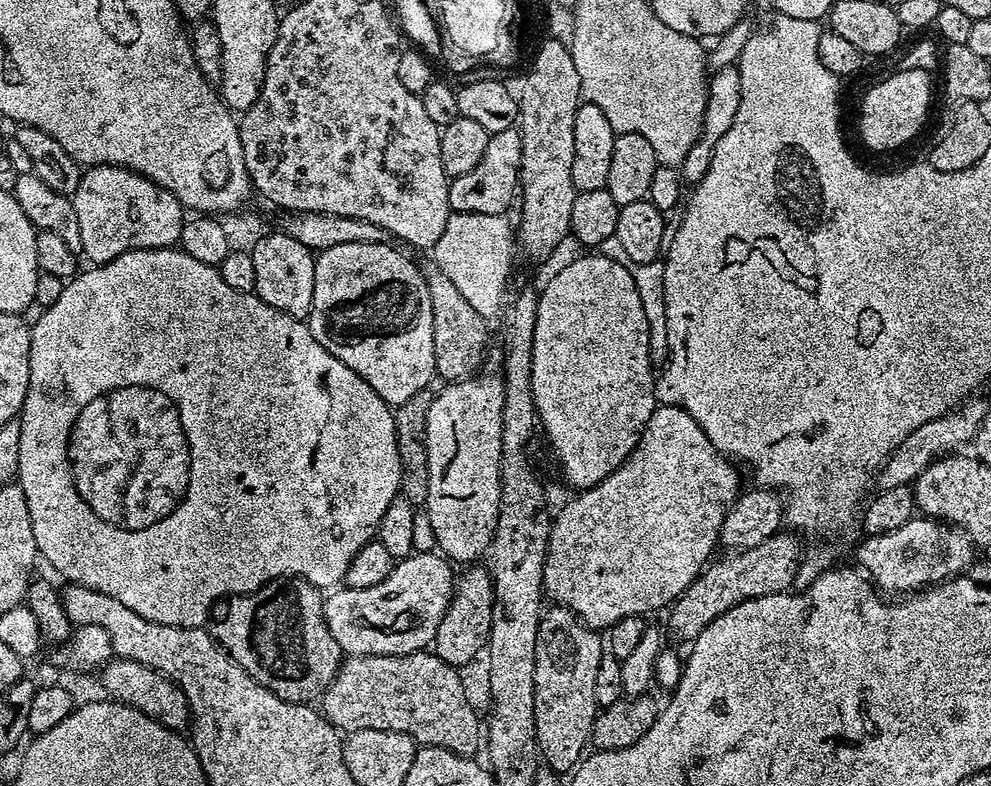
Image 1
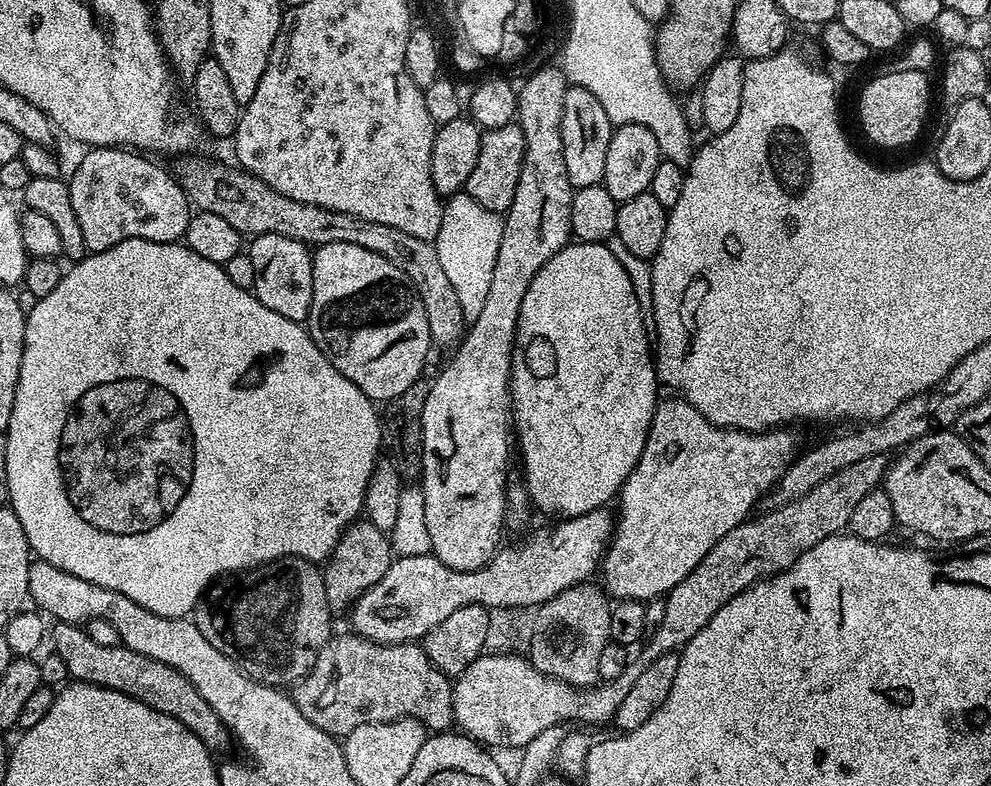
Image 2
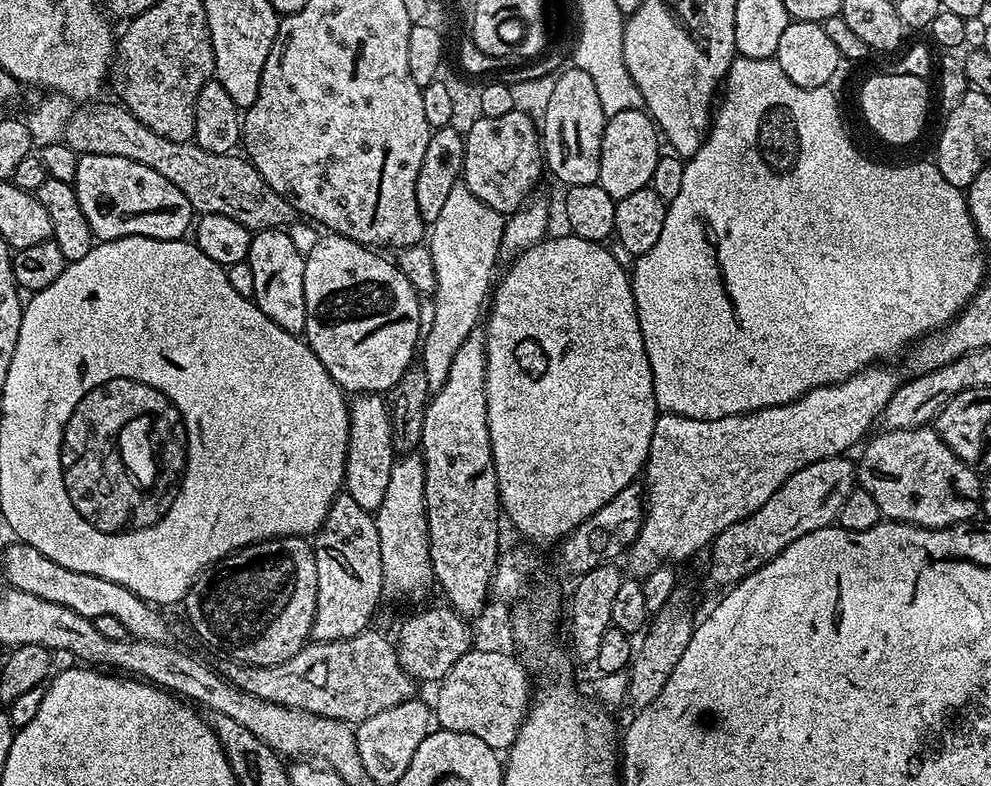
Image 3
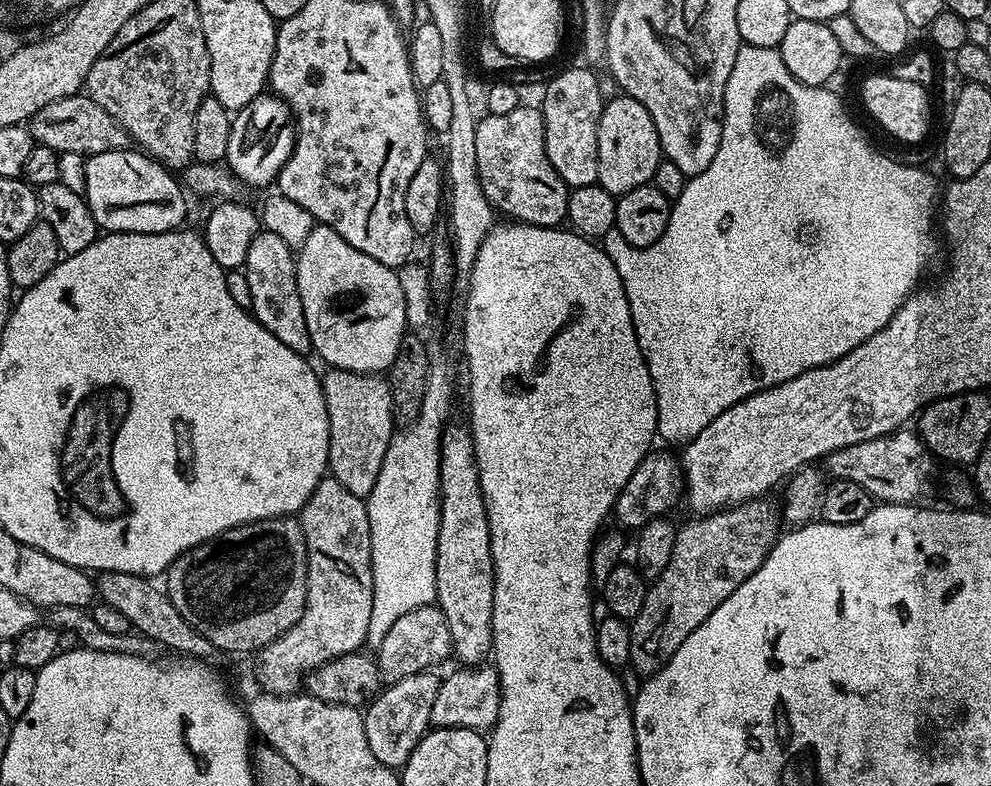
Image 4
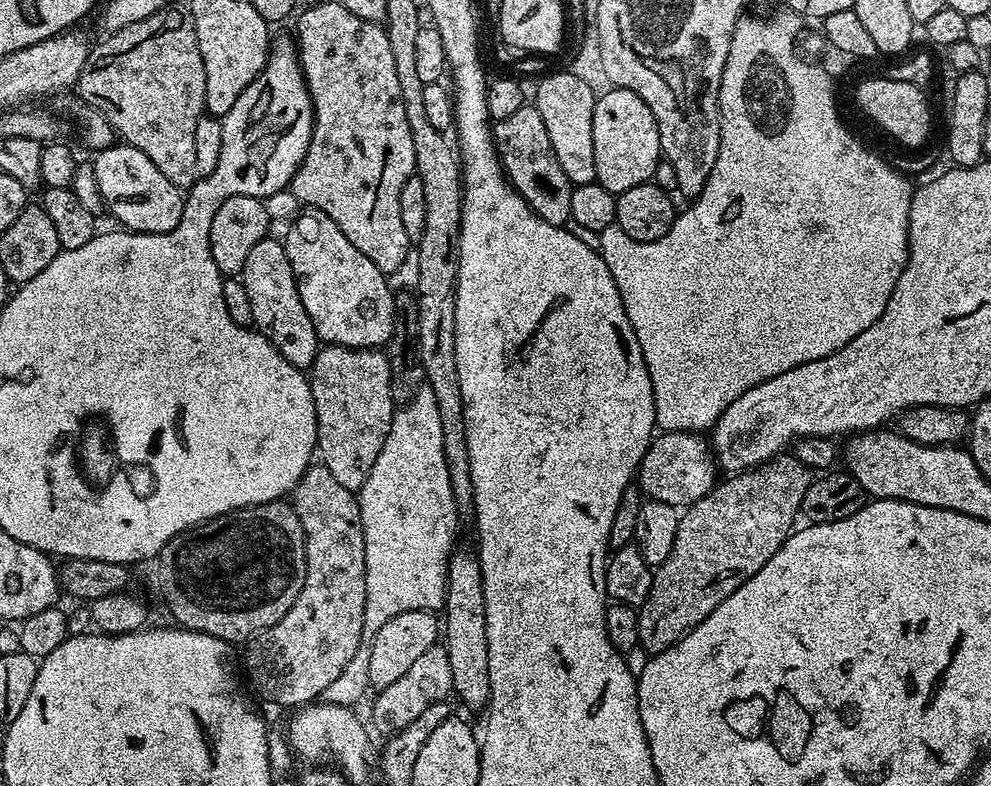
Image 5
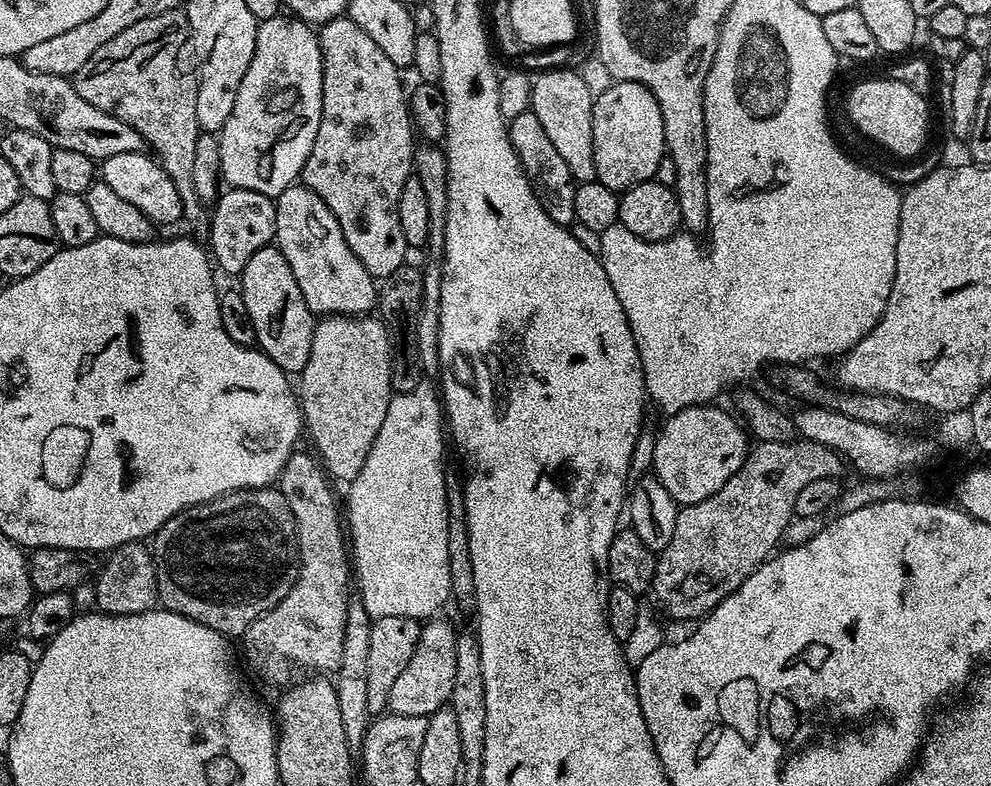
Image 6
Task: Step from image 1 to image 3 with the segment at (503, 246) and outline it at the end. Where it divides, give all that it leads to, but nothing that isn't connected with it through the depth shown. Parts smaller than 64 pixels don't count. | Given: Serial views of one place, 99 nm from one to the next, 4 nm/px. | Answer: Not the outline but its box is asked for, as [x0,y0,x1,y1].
[418,182,505,390]

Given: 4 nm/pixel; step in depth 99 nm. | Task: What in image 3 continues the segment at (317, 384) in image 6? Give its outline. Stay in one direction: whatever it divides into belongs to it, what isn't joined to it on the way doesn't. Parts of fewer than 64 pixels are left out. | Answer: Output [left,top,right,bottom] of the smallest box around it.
[344,394,394,512]

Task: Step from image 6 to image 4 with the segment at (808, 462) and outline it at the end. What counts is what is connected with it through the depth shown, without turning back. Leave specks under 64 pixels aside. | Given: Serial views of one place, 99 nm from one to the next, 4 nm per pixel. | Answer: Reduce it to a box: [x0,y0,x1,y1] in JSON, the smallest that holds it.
[628,498,778,677]

